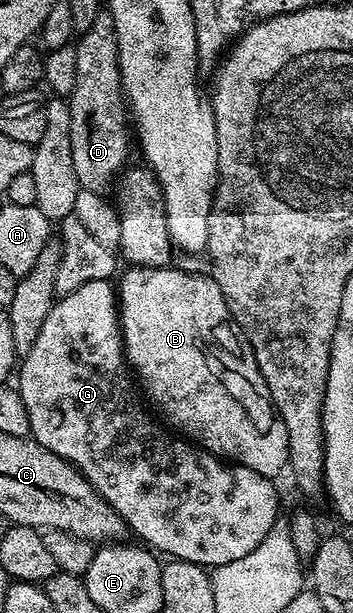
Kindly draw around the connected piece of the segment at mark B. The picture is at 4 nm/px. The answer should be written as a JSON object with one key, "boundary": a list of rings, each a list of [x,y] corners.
{"boundary":[[[129,266],[126,274],[120,275],[119,325],[125,342],[126,363],[139,382],[141,377],[149,393],[148,401],[157,405],[156,413],[174,431],[182,430],[177,432],[230,464],[246,466],[251,472],[276,479],[277,474],[286,473],[289,465],[287,428],[273,408],[251,344],[231,316],[227,300],[223,300],[223,292],[219,292],[219,284],[212,276],[173,269],[169,266]]]}

